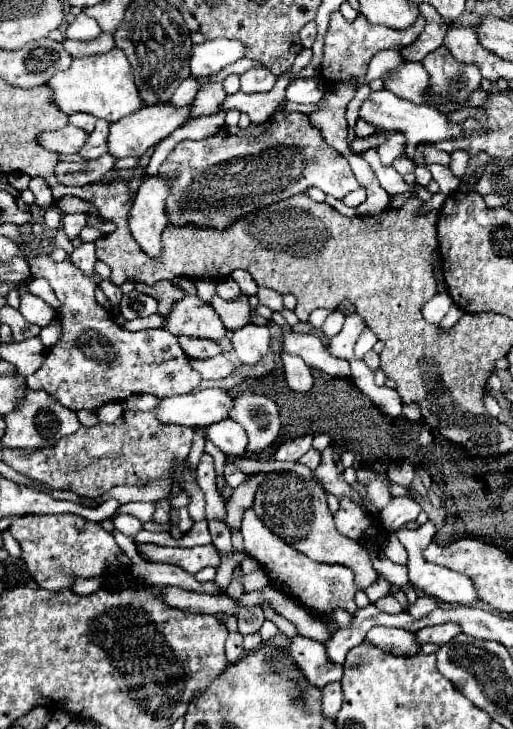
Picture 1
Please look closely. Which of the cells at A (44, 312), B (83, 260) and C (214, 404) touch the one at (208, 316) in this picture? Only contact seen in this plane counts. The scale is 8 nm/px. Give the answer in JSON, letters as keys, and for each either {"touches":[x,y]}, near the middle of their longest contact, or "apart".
{"A":"apart","B":"apart","C":"apart"}

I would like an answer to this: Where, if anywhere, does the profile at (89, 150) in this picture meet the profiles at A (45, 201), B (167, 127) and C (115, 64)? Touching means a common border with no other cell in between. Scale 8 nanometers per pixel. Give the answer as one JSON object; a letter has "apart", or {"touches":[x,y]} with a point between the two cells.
{"A":"apart","B":{"touches":[107,138]},"C":{"touches":[103,119]}}

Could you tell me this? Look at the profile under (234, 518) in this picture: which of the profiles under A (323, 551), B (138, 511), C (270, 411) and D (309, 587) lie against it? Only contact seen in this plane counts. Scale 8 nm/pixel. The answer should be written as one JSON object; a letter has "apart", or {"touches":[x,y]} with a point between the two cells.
{"A":{"touches":[257,489]},"B":"apart","C":"apart","D":{"touches":[242,515]}}

